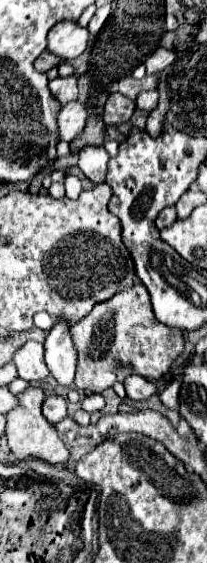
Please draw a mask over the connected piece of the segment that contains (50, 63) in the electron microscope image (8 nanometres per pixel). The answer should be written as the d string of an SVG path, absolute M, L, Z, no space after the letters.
M42 52L42 54L36 58L36 62L34 62L34 66L36 66L38 72L48 72L50 68L54 68L54 66L58 66L58 64L60 64L60 58L54 56L54 54L50 54L50 52Z

